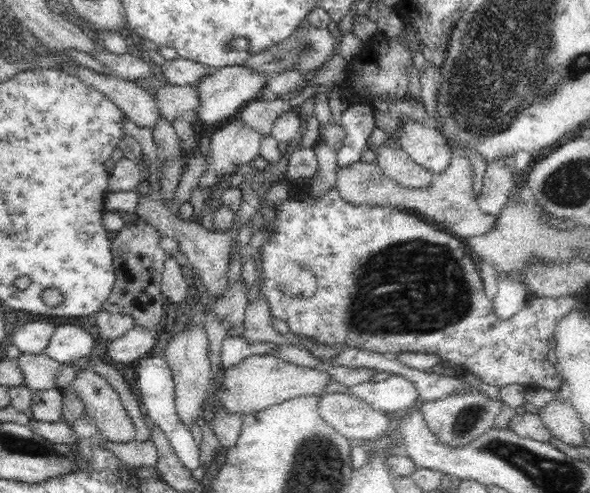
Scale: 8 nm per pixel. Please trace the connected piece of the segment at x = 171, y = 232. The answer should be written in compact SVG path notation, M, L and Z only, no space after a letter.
M152 196L149 198L143 198L142 202L136 209L136 214L141 217L148 225L152 225L160 238L174 239L178 243L178 250L185 254L188 265L196 271L199 276L200 282L205 286L206 290L216 296L221 297L225 291L226 279L228 274L228 252L230 252L230 245L237 236L236 229L230 228L224 233L212 233L208 229L202 227L199 223L190 223L190 221L184 221L178 217L172 209L164 204L160 204L160 201L154 201Z

